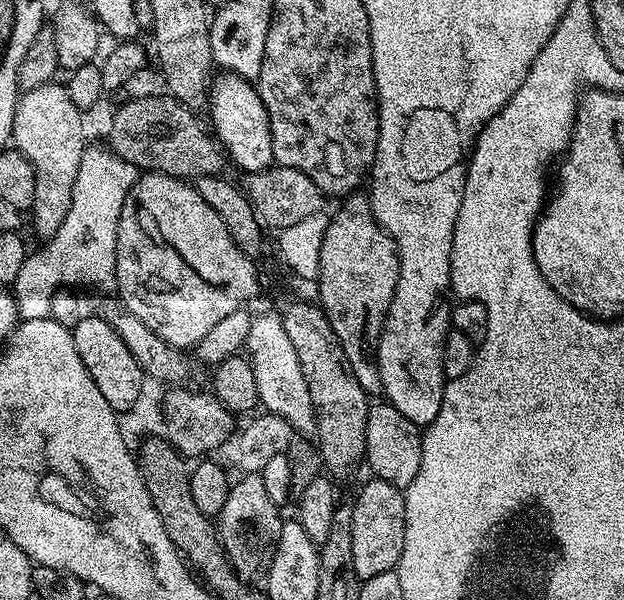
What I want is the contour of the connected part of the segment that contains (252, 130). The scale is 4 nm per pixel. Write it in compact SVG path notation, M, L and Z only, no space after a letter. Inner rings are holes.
M219 72L210 86L209 113L213 136L224 150L225 156L233 164L235 161L242 173L264 171L275 164L268 111L251 82L234 73Z

